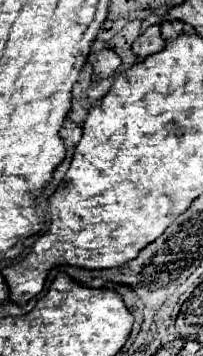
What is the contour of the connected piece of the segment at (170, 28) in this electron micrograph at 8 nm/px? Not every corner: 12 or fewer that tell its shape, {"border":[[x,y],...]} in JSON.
{"border":[[180,20],[162,22],[162,38],[176,38],[184,32]]}

